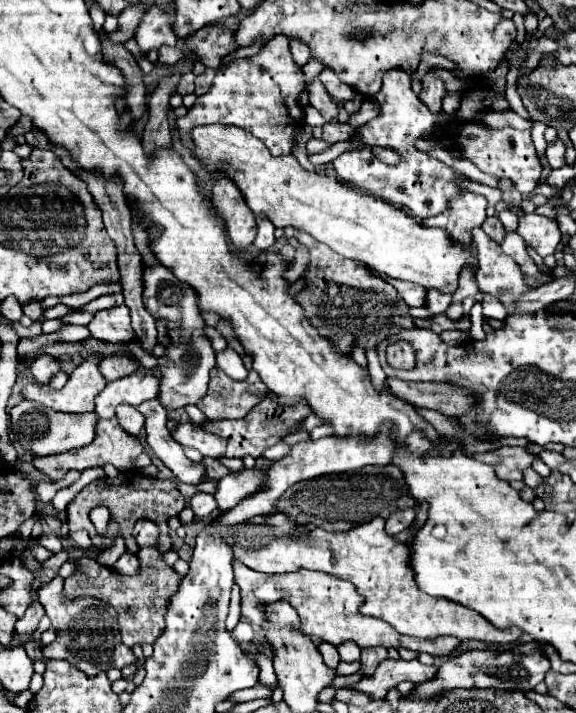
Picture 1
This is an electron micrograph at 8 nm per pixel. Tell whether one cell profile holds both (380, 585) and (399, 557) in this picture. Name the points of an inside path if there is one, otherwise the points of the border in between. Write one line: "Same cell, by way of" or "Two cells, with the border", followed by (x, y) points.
Same cell, by way of (392, 573)

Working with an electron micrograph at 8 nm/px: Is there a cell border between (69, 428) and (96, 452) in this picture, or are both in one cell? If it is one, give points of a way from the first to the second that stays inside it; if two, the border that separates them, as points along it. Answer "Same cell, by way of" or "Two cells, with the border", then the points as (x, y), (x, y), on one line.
Two cells, with the border (36, 456), (50, 457), (91, 444), (97, 436), (99, 419)

